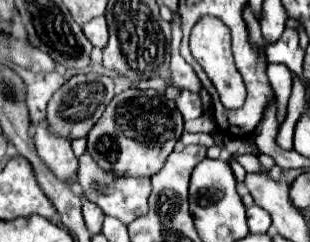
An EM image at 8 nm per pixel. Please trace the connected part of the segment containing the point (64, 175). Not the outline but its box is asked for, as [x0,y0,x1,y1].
[35,122,77,184]

